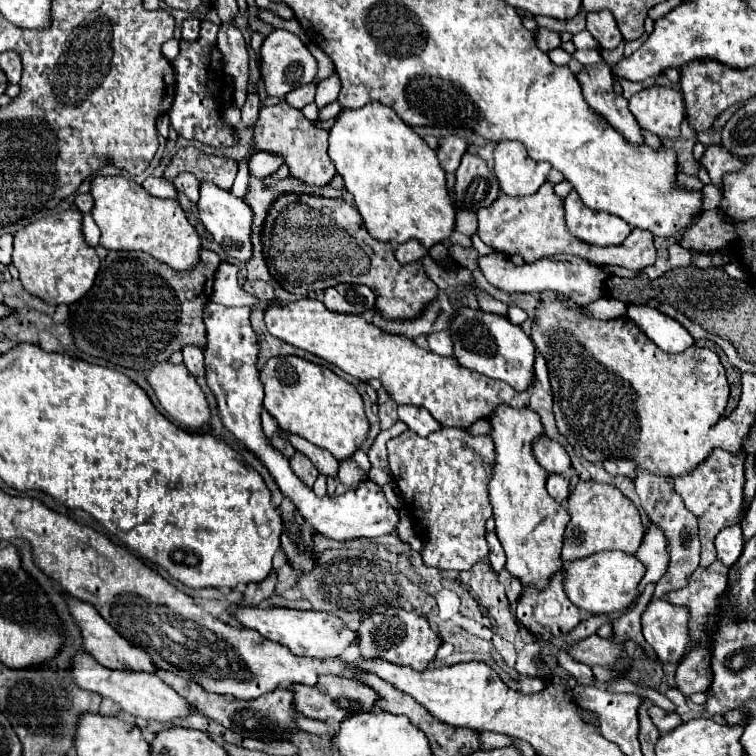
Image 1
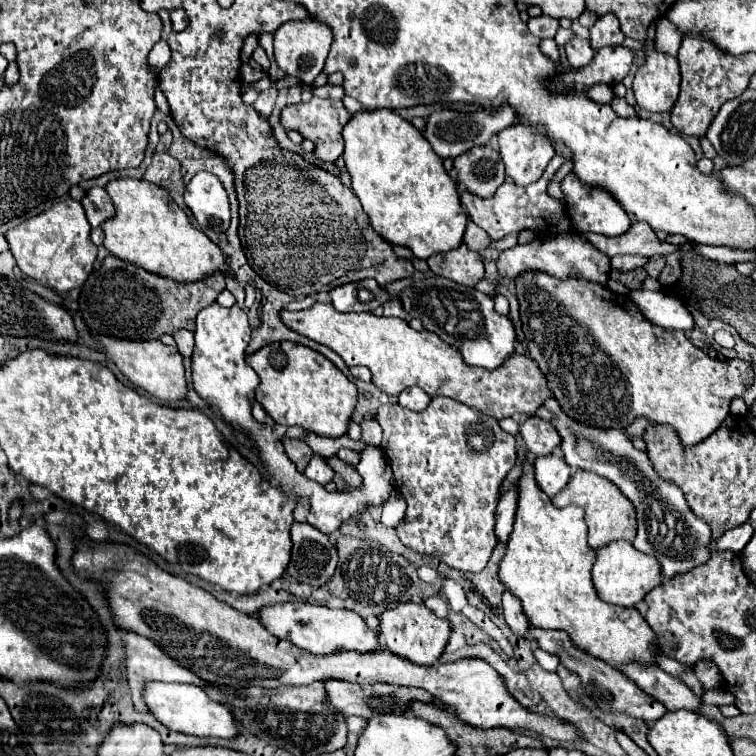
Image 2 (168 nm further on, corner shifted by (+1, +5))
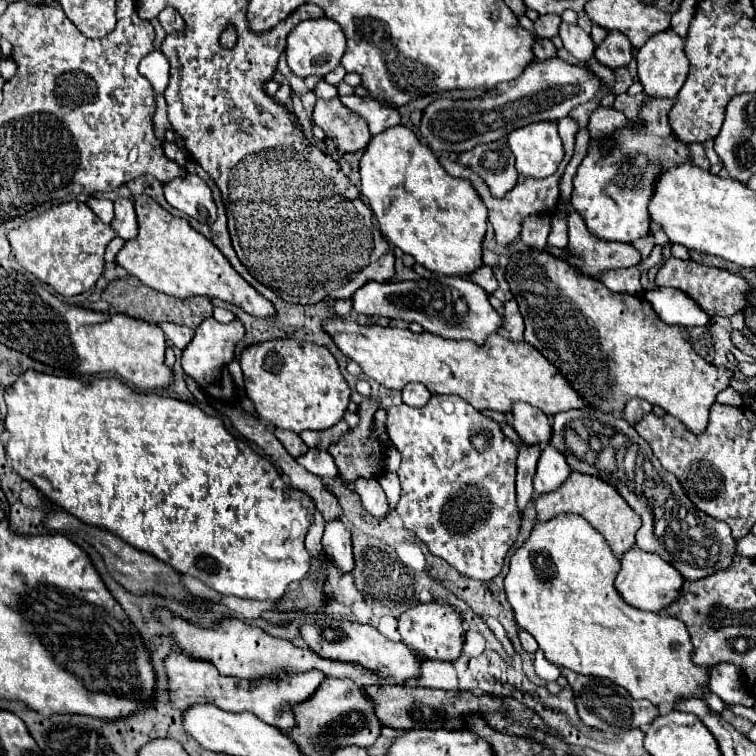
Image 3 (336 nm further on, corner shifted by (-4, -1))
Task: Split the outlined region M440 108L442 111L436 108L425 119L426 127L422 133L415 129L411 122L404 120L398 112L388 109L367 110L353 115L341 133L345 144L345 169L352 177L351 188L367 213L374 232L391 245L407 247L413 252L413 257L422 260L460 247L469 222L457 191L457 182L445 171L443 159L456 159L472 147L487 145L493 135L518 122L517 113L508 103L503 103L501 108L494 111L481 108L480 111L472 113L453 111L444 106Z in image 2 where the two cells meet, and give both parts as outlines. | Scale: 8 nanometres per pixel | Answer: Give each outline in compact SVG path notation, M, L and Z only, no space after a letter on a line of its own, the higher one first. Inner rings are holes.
M503 103L501 108L494 111L481 108L480 111L474 111L472 113L453 111L444 106L440 108L442 108L442 111L440 111L439 108L436 108L435 111L430 113L428 118L425 119L426 127L424 132L422 132L422 135L424 135L425 140L428 140L428 144L430 144L434 153L436 153L436 155L442 160L447 159L448 157L450 159L456 159L456 157L459 157L459 155L465 151L472 149L472 147L487 145L489 143L488 140L490 140L493 135L497 135L497 133L502 131L502 129L511 127L512 125L515 125L516 122L518 122L517 113L514 112L513 108L511 108L508 103Z
M377 109L353 115L341 136L345 144L345 169L352 177L351 188L367 213L374 232L391 245L407 247L413 252L413 257L422 260L460 247L469 222L468 214L462 206L457 182L445 171L443 160L434 153L421 131L404 120L398 112Z

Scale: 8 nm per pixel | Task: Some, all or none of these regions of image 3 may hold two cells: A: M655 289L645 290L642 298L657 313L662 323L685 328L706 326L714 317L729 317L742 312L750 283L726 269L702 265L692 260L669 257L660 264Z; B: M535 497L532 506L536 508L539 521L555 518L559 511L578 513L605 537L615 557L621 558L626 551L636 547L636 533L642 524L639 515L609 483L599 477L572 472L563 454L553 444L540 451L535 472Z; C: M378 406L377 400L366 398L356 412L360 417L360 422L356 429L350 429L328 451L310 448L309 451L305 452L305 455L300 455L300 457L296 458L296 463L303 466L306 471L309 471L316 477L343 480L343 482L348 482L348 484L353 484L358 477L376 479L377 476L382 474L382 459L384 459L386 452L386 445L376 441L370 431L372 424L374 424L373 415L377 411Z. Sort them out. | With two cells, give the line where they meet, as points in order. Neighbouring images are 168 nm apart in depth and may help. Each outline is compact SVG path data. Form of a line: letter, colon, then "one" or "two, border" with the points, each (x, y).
A: two, border (657, 286), (671, 286), (682, 290), (711, 320)
B: two, border (572, 472), (558, 489), (541, 494), (537, 498)
C: two, border (327, 452), (337, 467), (340, 479)

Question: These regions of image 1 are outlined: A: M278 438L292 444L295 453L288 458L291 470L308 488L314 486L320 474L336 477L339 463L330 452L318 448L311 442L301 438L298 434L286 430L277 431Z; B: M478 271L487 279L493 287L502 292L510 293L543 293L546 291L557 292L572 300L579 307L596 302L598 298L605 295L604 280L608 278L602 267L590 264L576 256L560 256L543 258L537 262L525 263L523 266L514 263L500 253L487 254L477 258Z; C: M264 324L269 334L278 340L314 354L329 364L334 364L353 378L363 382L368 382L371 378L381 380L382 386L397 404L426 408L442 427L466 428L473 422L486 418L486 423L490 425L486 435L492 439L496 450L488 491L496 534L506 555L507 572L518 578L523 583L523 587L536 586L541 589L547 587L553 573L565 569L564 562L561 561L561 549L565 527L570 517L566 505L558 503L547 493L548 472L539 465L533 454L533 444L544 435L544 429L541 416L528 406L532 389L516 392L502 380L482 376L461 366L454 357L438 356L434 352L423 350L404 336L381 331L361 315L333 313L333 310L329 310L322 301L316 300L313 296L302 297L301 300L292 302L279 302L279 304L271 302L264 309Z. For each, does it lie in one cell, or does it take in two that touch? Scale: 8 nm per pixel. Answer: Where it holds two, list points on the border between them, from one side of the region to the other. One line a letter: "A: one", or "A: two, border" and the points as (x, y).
A: two, border (295, 452), (299, 451), (302, 453), (320, 473)
B: one
C: two, border (527, 406), (514, 407), (501, 403), (492, 411), (487, 419)

